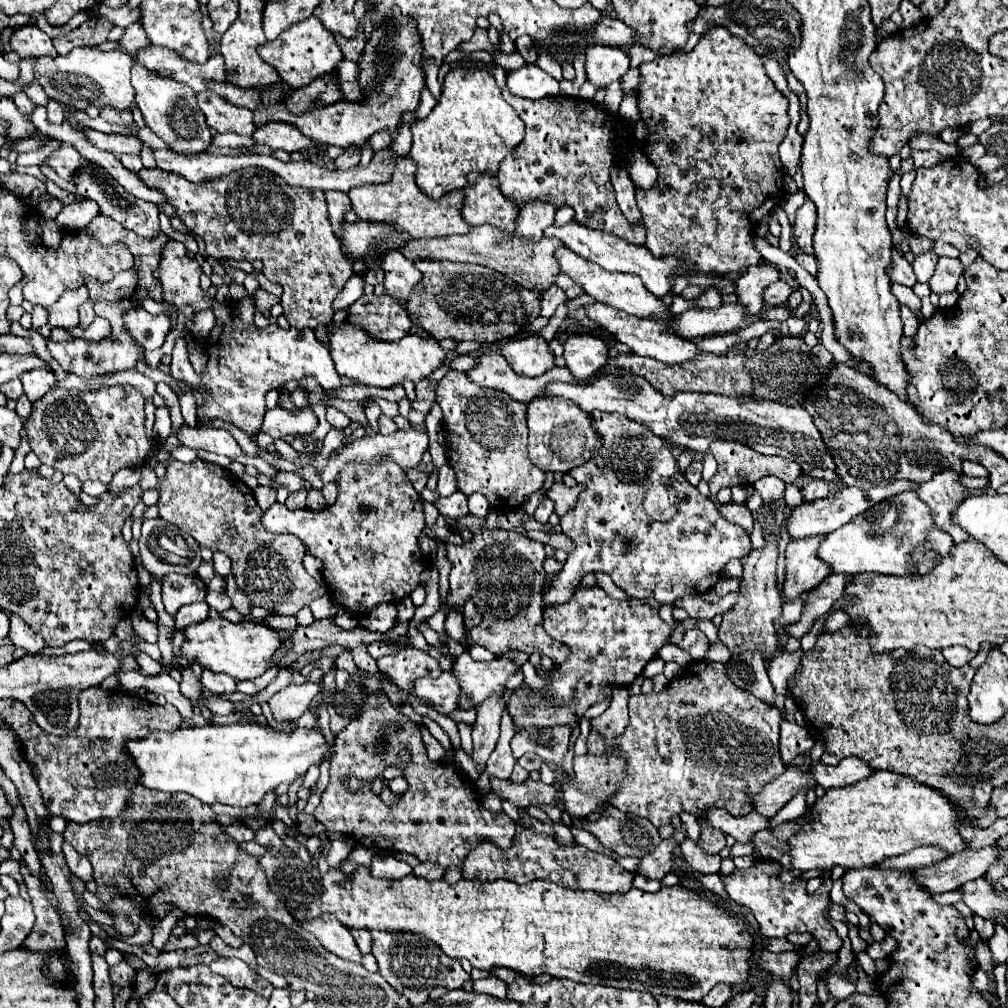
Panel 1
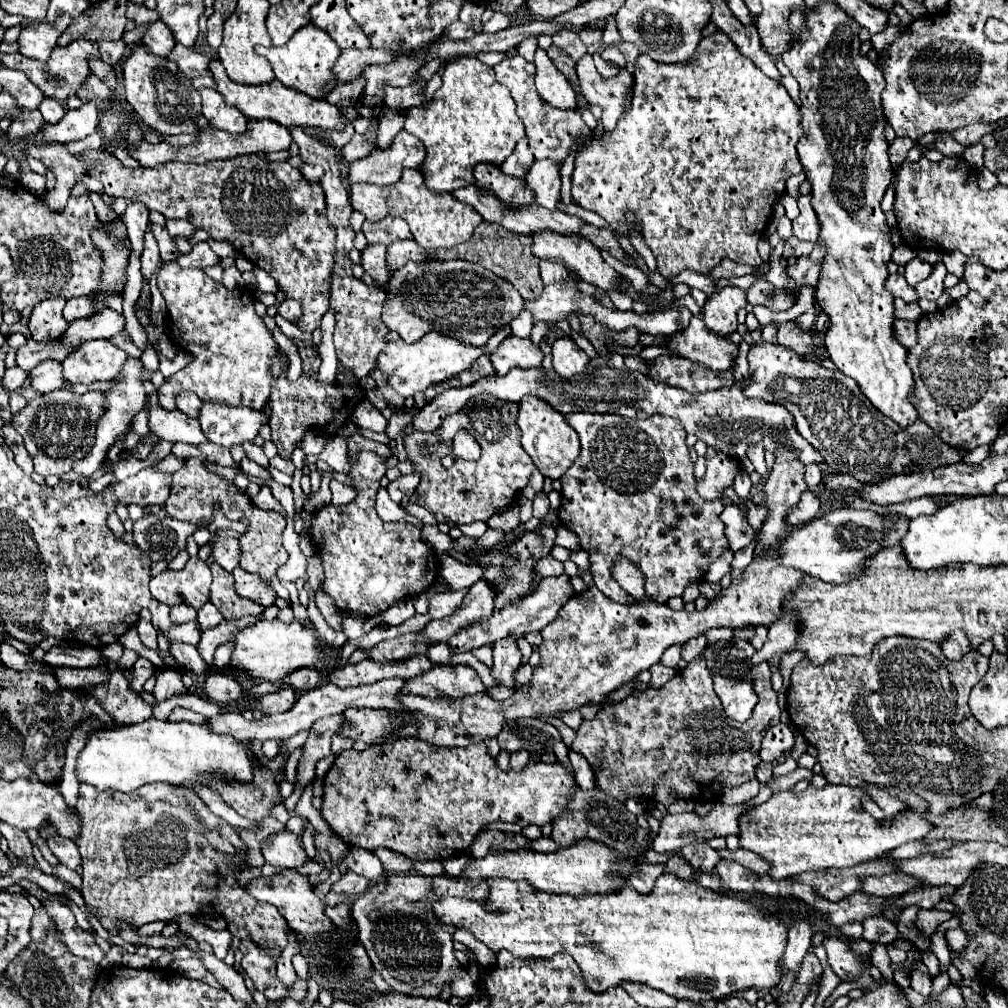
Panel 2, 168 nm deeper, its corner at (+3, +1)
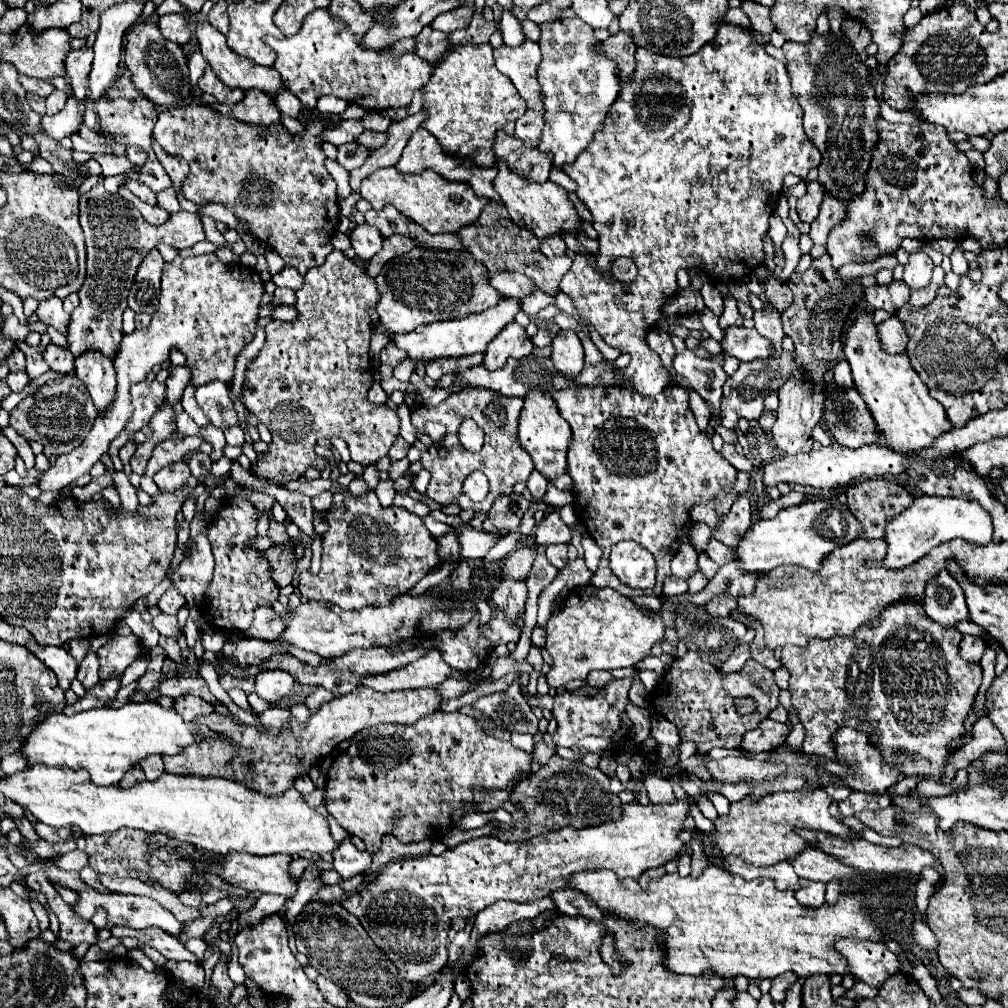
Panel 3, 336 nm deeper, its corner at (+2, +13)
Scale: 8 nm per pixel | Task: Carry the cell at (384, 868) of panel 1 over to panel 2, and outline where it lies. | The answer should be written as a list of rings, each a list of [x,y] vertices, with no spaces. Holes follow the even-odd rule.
[[[350,848],[348,856],[344,858],[344,862],[340,864],[340,870],[352,870],[360,876],[366,876],[370,882],[380,882],[382,880],[382,864],[380,860],[374,856],[374,852],[364,850],[364,848]]]

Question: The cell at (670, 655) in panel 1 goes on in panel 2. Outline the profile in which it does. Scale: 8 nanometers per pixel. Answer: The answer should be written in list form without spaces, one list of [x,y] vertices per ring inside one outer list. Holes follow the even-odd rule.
[[[700,634],[700,636],[692,638],[682,645],[681,658],[686,662],[690,662],[696,656],[701,655],[707,646],[708,642],[705,635]]]

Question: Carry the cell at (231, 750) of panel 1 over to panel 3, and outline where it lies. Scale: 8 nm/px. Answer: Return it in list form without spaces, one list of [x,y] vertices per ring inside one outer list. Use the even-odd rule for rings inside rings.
[[[153,700],[135,704],[129,702],[123,708],[115,710],[115,708],[91,708],[73,716],[65,716],[65,714],[49,714],[23,742],[19,754],[25,756],[27,760],[27,768],[31,768],[33,764],[47,764],[47,766],[67,766],[71,770],[87,770],[91,774],[91,780],[95,784],[117,784],[123,774],[131,768],[137,766],[141,758],[149,756],[149,754],[175,754],[181,748],[185,748],[187,744],[199,740],[201,736],[211,736],[213,732],[209,728],[201,728],[193,722],[183,722],[183,718],[173,710],[173,708],[163,708]]]

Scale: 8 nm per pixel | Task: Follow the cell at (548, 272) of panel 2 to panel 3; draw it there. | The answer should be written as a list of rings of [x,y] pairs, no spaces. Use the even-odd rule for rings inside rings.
[[[557,234],[557,236],[549,236],[545,240],[541,240],[541,252],[547,256],[547,258],[555,258],[555,256],[565,256],[565,242],[563,238]]]

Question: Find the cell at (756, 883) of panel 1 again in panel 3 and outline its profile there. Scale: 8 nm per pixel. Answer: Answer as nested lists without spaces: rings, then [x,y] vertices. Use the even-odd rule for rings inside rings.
[[[839,940],[835,946],[843,956],[847,956],[851,974],[869,986],[881,988],[889,976],[901,972],[897,954],[889,952],[883,942],[871,944],[869,940]]]

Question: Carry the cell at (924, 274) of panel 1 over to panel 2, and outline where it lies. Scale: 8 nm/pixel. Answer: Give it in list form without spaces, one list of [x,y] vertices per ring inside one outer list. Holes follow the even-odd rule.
[[[914,258],[906,264],[904,268],[904,276],[906,276],[906,282],[910,286],[916,286],[918,282],[922,282],[924,278],[928,278],[928,274],[932,272],[932,264],[920,260],[920,258]]]

